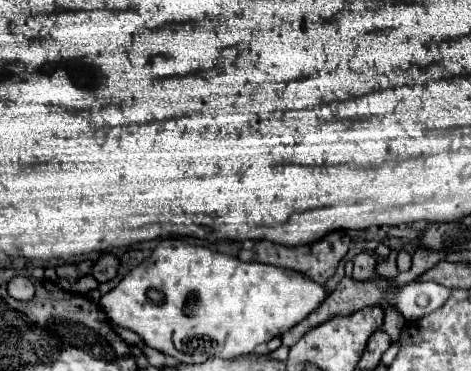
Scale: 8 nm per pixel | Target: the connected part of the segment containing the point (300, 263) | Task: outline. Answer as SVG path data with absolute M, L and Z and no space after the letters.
M334 231L334 233L328 233L324 239L314 241L310 245L302 245L302 247L280 247L276 243L270 243L270 241L256 241L252 253L254 253L256 261L272 263L276 267L286 267L286 269L300 271L302 275L308 275L316 283L324 285L326 279L330 275L334 275L336 265L340 263L340 259L348 253L348 247L350 247L350 237L344 231Z

